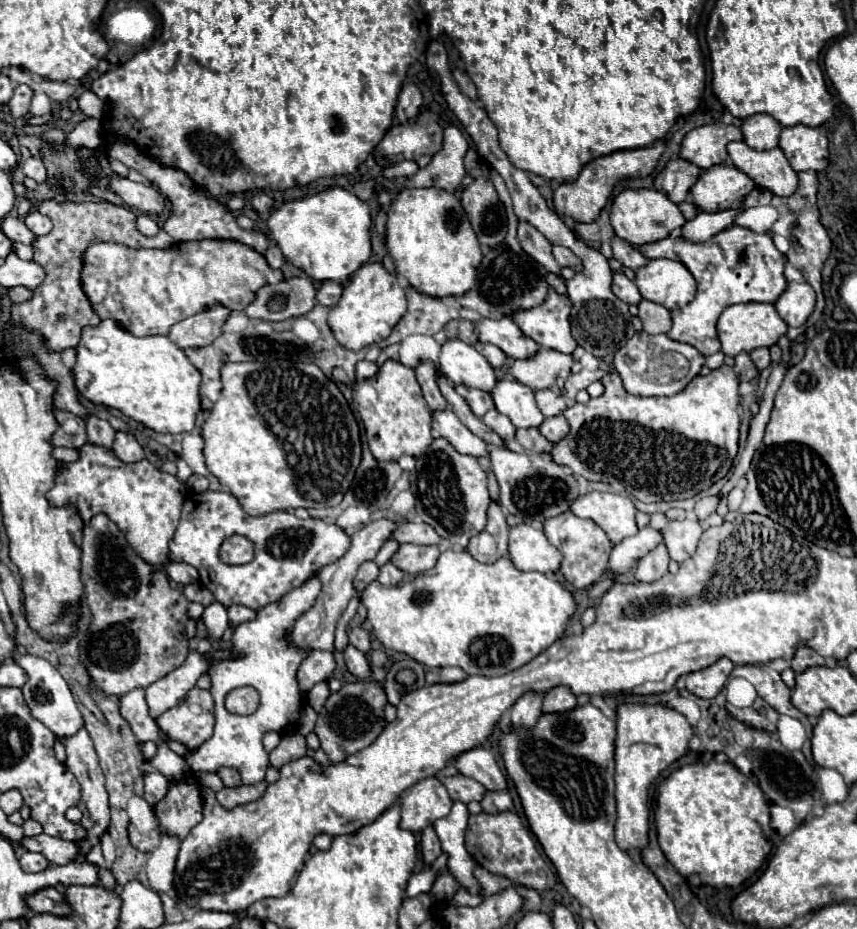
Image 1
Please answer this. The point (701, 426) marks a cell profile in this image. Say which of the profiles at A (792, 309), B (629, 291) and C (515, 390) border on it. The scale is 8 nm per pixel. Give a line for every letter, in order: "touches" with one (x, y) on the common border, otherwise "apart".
A: apart
B: apart
C: apart

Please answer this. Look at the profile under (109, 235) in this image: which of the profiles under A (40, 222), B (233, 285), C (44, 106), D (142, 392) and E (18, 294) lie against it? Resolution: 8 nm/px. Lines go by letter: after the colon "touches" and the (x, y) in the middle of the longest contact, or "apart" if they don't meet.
A: touches (50, 220)
B: touches (118, 244)
C: apart
D: touches (83, 328)
E: touches (27, 300)

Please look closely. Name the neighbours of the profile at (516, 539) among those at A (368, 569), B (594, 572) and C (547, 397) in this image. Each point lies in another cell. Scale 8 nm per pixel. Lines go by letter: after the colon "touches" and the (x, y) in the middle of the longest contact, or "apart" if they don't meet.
A: apart
B: touches (553, 546)
C: apart

